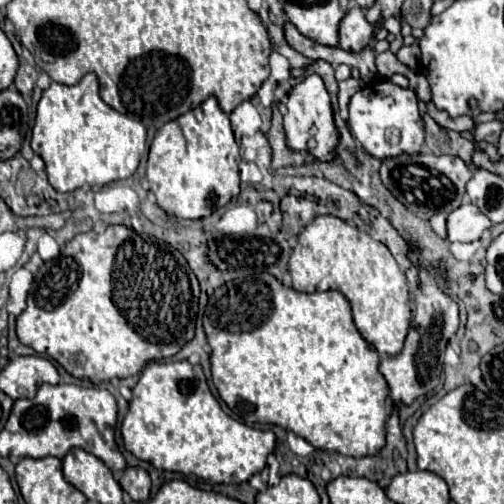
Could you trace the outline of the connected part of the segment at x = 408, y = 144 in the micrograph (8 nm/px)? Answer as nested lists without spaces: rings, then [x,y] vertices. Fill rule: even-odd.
[[[378,79],[364,85],[350,99],[348,127],[356,143],[376,159],[390,159],[402,153],[418,155],[424,145],[424,121],[418,111],[418,99],[412,89],[400,87],[390,79]]]

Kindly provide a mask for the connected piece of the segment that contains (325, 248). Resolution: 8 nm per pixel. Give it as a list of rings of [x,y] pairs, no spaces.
[[[318,215],[298,235],[298,245],[292,249],[288,271],[296,291],[340,291],[352,305],[354,323],[360,335],[378,353],[394,355],[402,351],[412,317],[410,293],[406,275],[400,271],[386,245],[334,215]]]

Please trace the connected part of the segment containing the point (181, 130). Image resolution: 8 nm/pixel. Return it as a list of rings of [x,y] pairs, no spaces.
[[[216,97],[206,99],[200,107],[180,115],[174,121],[168,121],[154,137],[150,145],[150,155],[146,163],[146,177],[150,181],[150,191],[156,197],[160,209],[178,219],[200,219],[212,215],[216,209],[230,203],[232,197],[240,193],[240,149],[234,141],[228,115],[220,109]]]

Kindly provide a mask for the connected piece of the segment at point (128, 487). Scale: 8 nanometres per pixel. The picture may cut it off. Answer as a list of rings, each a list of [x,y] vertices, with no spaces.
[[[126,467],[120,477],[122,489],[134,499],[134,501],[146,501],[150,497],[150,477],[140,467]]]

